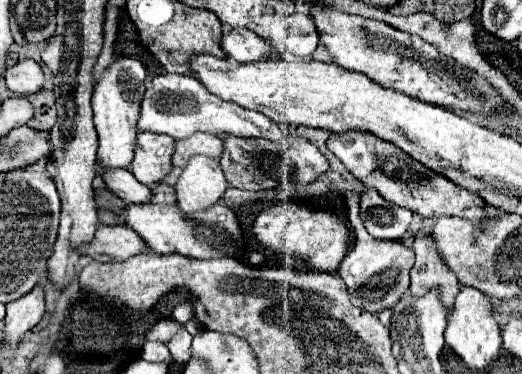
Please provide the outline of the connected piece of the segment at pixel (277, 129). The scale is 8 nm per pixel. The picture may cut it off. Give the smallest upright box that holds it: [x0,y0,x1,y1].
[139,74,287,142]

